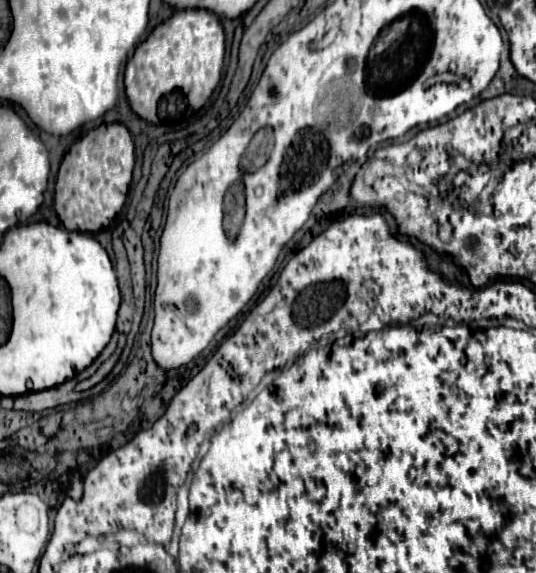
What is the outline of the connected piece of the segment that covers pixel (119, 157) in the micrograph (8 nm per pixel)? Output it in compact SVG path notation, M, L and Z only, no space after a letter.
M104 123L78 139L60 163L54 193L54 211L64 229L96 233L106 229L121 213L128 197L134 169L134 143L122 123Z

